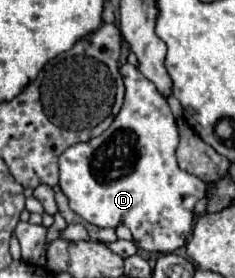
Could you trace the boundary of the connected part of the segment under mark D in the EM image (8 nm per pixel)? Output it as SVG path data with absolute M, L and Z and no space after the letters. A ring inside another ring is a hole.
M131 64L121 66L121 76L125 80L125 102L119 114L101 136L91 138L89 142L73 144L61 154L59 186L65 192L71 210L89 224L99 228L117 228L119 224L125 224L139 248L161 254L175 252L185 246L193 230L193 206L205 196L207 184L177 166L175 150L179 144L179 134L165 96L161 96L155 84Z

